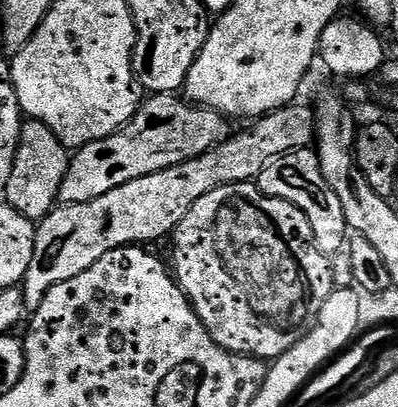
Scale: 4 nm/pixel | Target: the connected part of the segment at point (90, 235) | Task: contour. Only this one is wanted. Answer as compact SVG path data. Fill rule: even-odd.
M302 102L286 104L267 116L254 121L252 132L233 134L225 143L211 148L205 154L184 164L125 182L93 202L65 204L51 209L46 217L38 221L35 229L33 262L22 282L23 301L28 313L35 313L41 306L45 294L77 274L85 274L93 262L115 248L143 246L146 240L170 237L175 227L189 214L197 198L205 198L223 184L245 184L254 181L262 168L273 158L296 148L311 148L317 136L315 109Z

